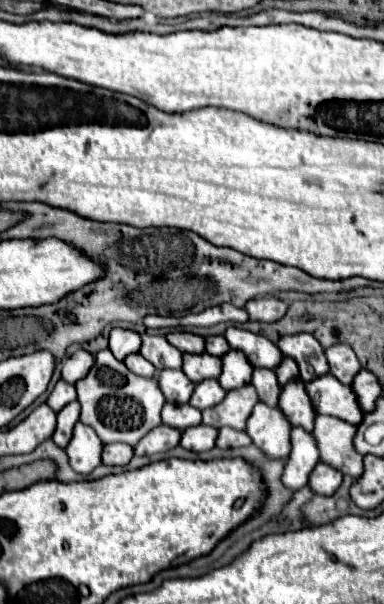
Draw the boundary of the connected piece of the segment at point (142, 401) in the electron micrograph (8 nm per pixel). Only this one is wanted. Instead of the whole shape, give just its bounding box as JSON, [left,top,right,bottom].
[76,350,164,446]

